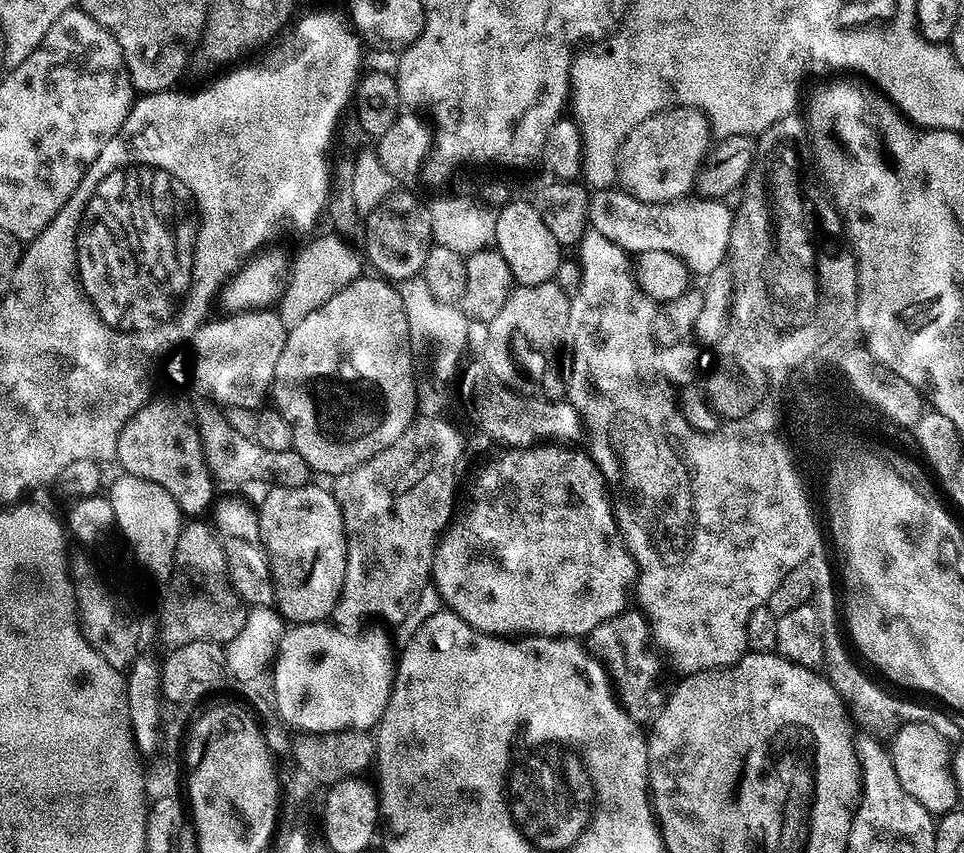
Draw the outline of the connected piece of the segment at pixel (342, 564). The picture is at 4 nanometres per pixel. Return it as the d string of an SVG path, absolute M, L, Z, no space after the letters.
M309 482L302 486L290 486L289 488L272 486L267 491L269 492L265 494L264 501L258 504L258 515L260 517L260 540L264 544L264 549L268 552L268 565L272 567L272 581L276 587L276 603L274 607L289 625L319 624L327 621L331 617L334 606L341 603L340 595L346 578L346 534L342 522L342 510L332 496L331 491L325 485L323 488L322 485L315 484L315 482Z

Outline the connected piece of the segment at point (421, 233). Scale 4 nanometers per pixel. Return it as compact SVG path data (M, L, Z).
M401 188L394 190L365 215L362 222L363 236L362 254L367 265L369 262L379 277L394 284L401 284L423 271L426 254L433 245L429 205Z

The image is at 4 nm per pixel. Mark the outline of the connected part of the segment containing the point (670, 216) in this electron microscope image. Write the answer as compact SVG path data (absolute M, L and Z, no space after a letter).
M619 187L595 189L588 198L588 224L591 231L610 238L622 251L639 254L650 250L662 250L665 254L674 254L688 267L689 273L707 278L720 264L728 260L730 230L732 229L733 209L728 208L720 198L685 198L670 202L642 202Z

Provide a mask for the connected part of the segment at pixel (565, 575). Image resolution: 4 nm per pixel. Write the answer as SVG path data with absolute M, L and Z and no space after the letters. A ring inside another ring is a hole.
M544 442L531 448L513 448L501 451L497 460L492 460L480 472L480 492L472 496L472 505L464 512L464 517L453 519L450 527L441 535L436 545L436 557L432 563L431 583L436 584L436 592L444 599L443 607L458 614L462 622L474 630L491 636L507 637L509 634L527 634L529 636L567 636L569 638L587 638L594 626L613 620L629 607L628 596L633 595L638 579L636 563L624 544L620 527L616 525L616 513L612 511L612 502L608 484L587 451L576 451L570 446L555 446Z

